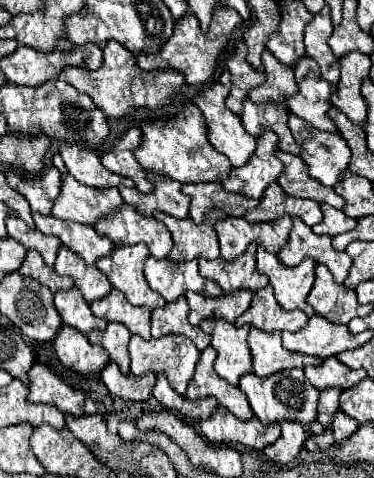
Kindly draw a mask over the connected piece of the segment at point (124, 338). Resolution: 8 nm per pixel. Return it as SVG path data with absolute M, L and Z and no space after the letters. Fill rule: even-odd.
M109 323L105 331L91 331L87 335L89 343L93 345L99 345L107 351L109 359L111 361L117 361L117 365L121 367L121 371L129 373L129 353L127 353L127 345L129 345L129 339L131 339L131 333L125 325L121 323Z

